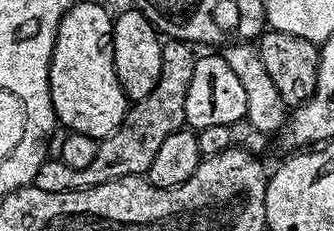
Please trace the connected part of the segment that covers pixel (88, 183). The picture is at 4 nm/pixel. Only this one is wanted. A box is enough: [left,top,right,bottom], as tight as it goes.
[32,38,199,193]

